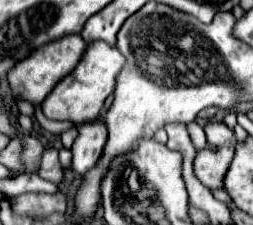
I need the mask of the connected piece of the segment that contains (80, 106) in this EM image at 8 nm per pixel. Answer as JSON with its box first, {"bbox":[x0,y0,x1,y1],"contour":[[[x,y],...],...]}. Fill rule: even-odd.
{"bbox":[41,40,125,126],"contour":[[[101,40],[91,42],[81,58],[81,62],[77,64],[77,68],[67,74],[43,100],[41,108],[43,114],[51,120],[69,120],[75,126],[85,124],[85,122],[93,122],[97,120],[99,112],[103,110],[105,98],[115,90],[117,84],[117,76],[121,74],[121,70],[125,68],[125,56],[121,56],[117,46],[105,44]]]}

